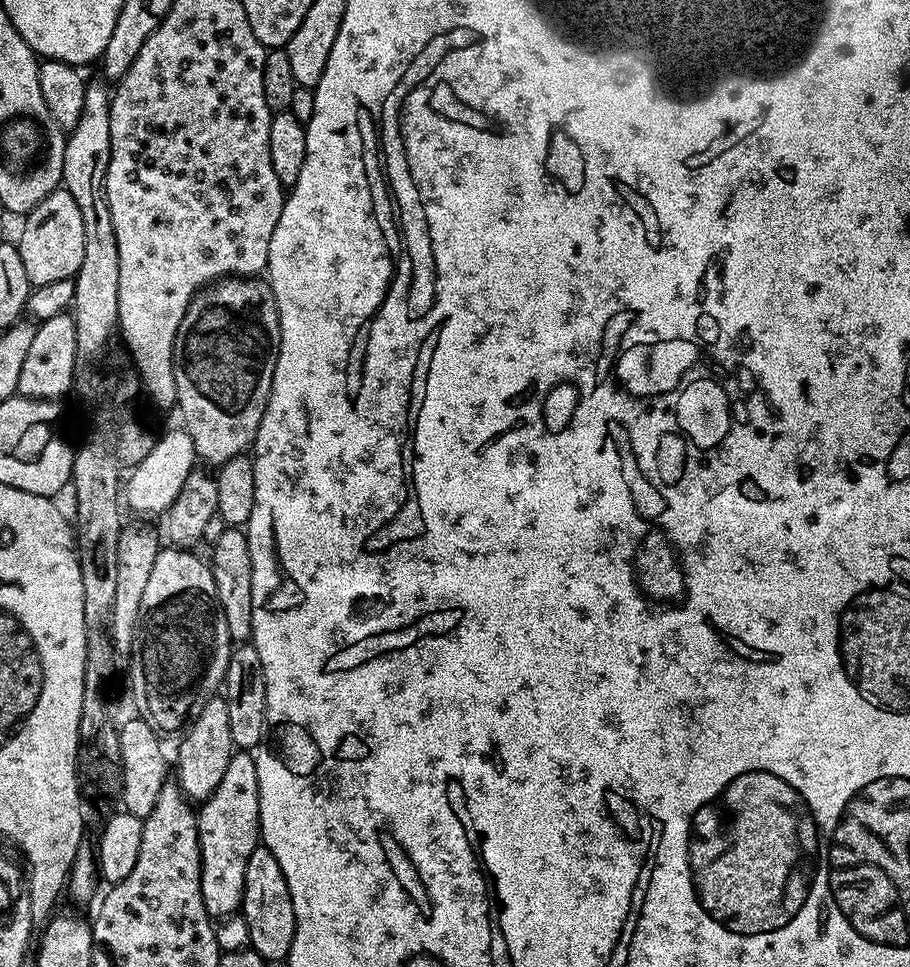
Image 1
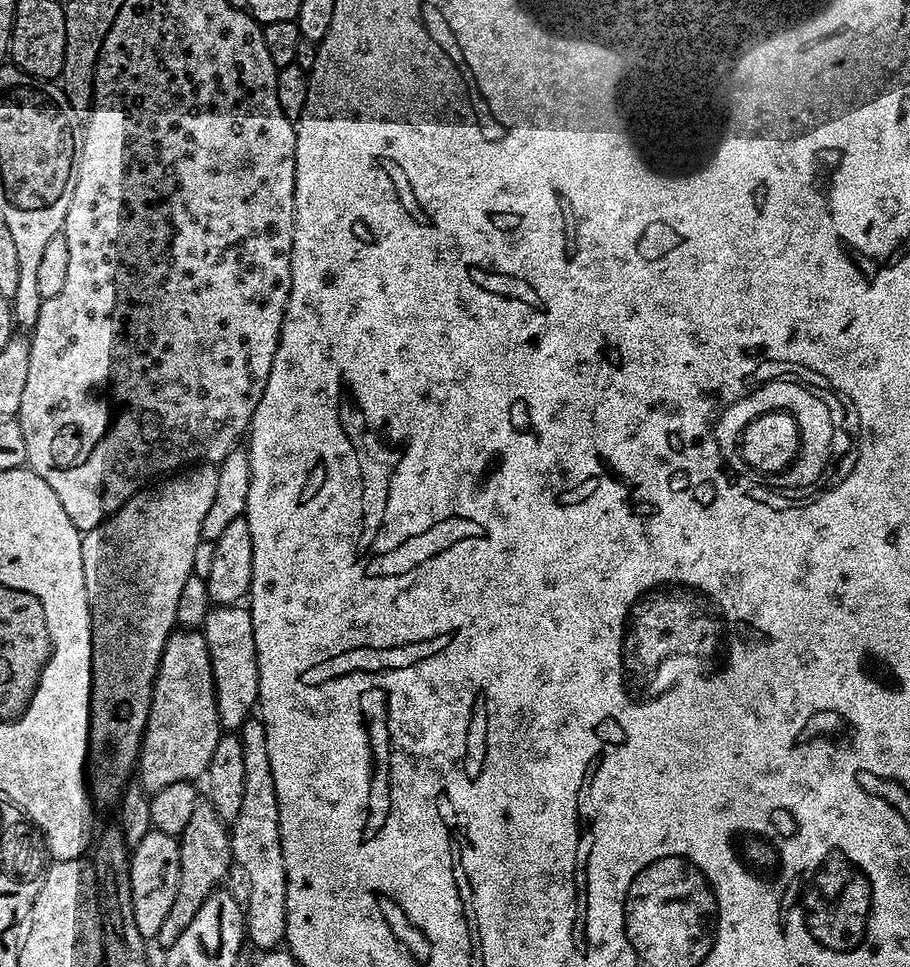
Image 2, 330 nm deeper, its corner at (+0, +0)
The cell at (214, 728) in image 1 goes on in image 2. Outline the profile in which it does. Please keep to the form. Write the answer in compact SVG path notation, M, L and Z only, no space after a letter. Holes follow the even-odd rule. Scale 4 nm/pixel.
M197 799L194 810L190 813L190 823L178 838L180 846L180 873L178 874L178 894L174 894L174 903L170 905L170 914L162 921L162 927L154 937L161 949L168 949L182 935L182 930L190 926L191 919L198 912L198 906L217 888L225 883L224 875L228 867L233 867L230 847L230 828L225 820L218 818L214 806L208 799Z

